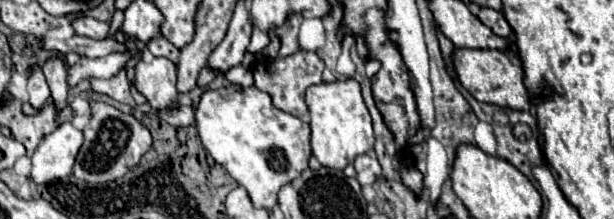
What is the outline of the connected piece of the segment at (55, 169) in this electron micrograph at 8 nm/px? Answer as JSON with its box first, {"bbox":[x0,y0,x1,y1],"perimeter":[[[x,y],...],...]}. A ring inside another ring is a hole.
{"bbox":[30,122,82,184],"perimeter":[[[62,122],[50,136],[46,136],[34,156],[30,178],[36,184],[50,184],[70,176],[78,148],[82,146],[82,132],[70,122]]]}

